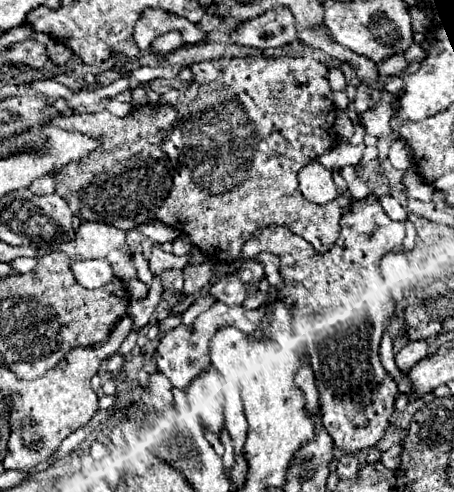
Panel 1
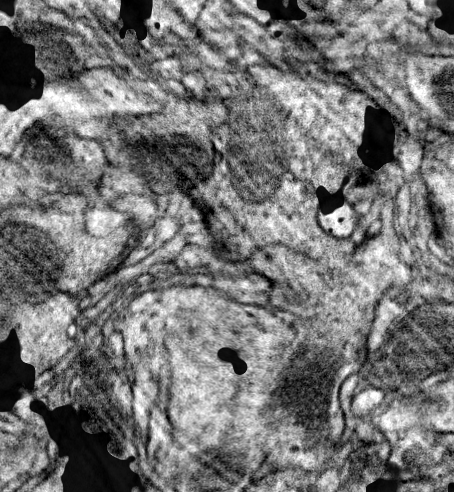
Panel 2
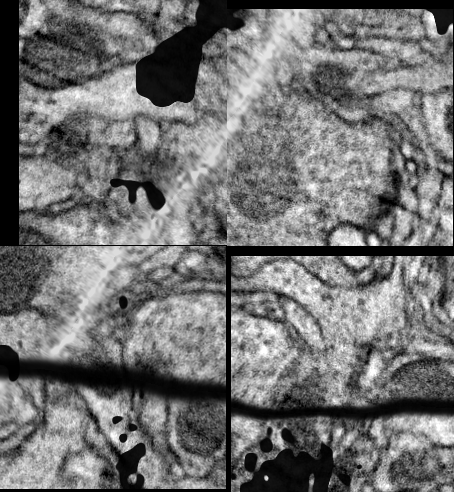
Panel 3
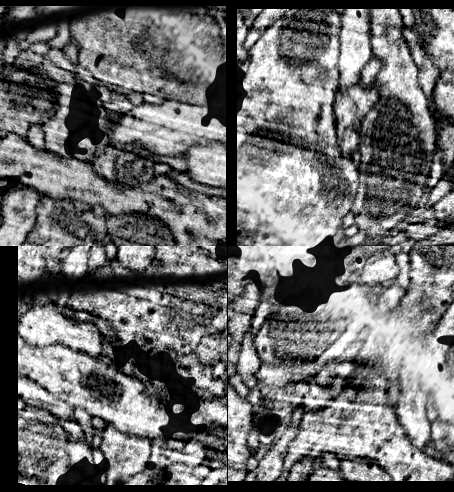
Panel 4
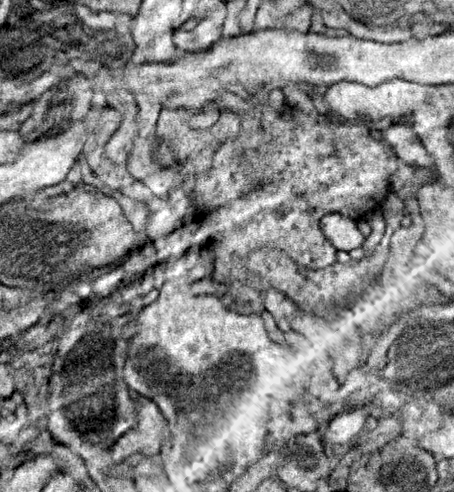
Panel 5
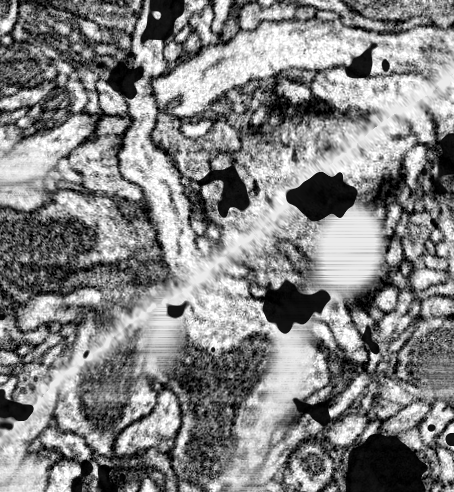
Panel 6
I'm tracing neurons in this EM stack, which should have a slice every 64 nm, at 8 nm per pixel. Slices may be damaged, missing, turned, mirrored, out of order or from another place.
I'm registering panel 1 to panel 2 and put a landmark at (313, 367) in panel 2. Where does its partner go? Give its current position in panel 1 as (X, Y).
(340, 332)

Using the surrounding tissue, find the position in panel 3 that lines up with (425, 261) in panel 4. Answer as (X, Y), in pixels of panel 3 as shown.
(312, 434)

